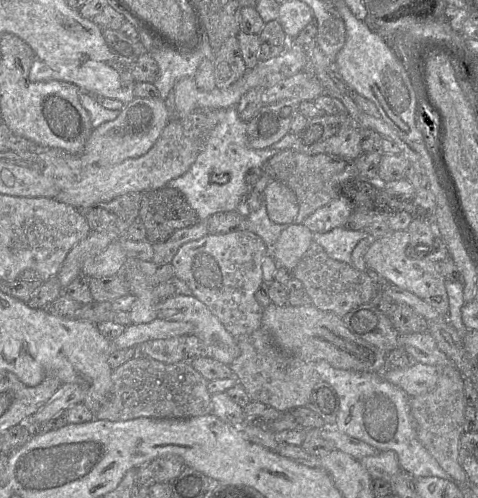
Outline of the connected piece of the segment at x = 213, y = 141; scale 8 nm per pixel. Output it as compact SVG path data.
M236 107L225 109L223 119L208 134L205 146L191 168L168 182L166 187L182 192L200 221L219 212L237 210L243 196L249 193L247 172L252 168L262 168L268 159L282 149L291 149L294 141L295 134L289 132L269 148L253 149L247 139L247 123L239 117Z

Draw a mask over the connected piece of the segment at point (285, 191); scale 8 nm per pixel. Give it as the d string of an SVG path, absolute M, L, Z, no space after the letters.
M271 179L262 193L267 213L277 224L294 223L299 206L294 192L283 183Z

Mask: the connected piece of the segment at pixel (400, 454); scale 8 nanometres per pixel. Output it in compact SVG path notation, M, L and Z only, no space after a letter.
M324 360L317 361L315 367L320 379L330 384L338 395L336 429L375 447L379 452L394 451L401 469L415 478L433 476L453 481L419 441L410 397L404 390L385 380L382 373L338 369Z

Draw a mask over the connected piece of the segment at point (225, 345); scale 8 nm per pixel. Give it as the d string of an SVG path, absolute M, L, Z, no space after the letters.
M173 295L158 304L159 319L167 321L190 322L194 325L194 334L199 337L208 349L208 356L228 366L239 356L237 340L219 321L219 319L193 295Z

